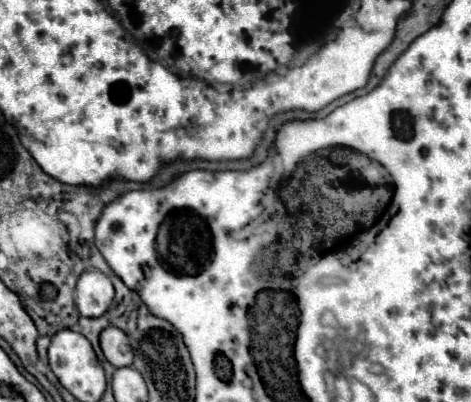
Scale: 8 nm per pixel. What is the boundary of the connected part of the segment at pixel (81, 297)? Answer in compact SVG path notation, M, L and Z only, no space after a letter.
M84 271L76 283L76 307L82 317L100 317L114 299L110 279L100 271Z

